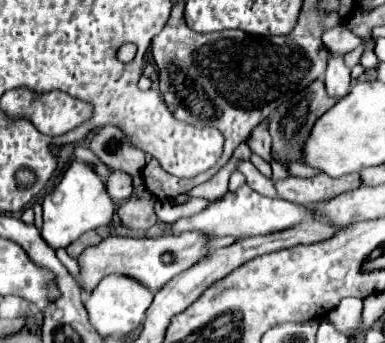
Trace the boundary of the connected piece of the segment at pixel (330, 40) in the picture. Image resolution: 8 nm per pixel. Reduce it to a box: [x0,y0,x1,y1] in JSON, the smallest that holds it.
[321,26,361,54]

